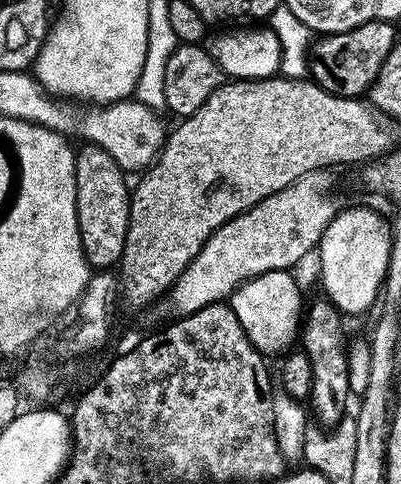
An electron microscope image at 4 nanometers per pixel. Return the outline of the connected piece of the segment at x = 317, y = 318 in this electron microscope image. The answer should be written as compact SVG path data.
M320 298L313 305L306 307L303 319L299 324L299 344L311 364L311 378L313 385L307 397L308 407L312 415L317 415L320 425L332 426L338 423L345 415L345 403L349 400L351 385L349 382L349 361L347 348L341 345L342 313L338 312L333 301Z

